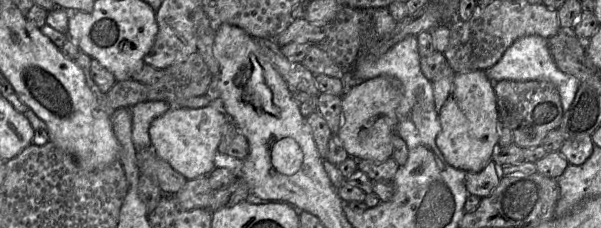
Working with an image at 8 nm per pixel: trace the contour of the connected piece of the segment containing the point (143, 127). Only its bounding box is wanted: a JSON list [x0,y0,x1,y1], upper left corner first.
[131,101,171,151]

